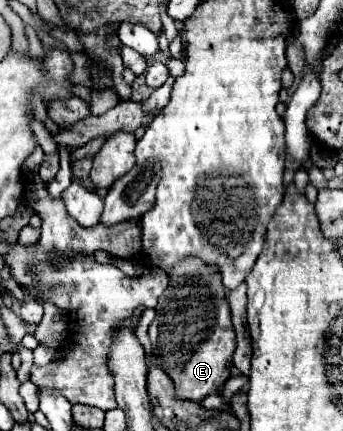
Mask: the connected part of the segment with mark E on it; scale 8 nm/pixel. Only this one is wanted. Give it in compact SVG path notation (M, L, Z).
M183 259L169 273L169 287L159 297L157 315L149 327L153 355L157 365L171 377L175 397L197 405L209 393L219 391L229 379L235 353L235 331L231 311L225 299L225 287L215 267L199 259Z

